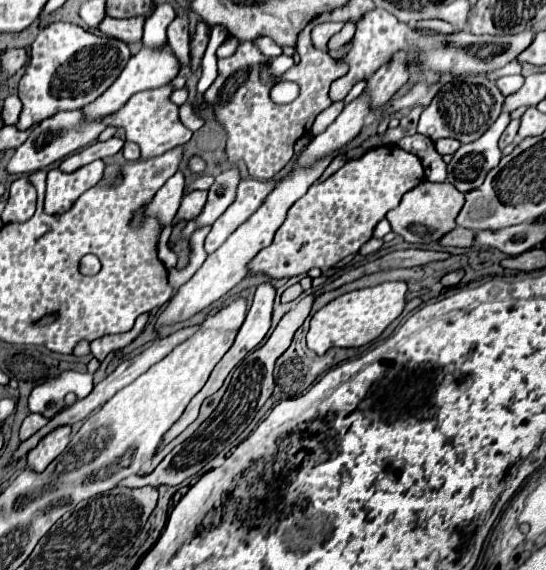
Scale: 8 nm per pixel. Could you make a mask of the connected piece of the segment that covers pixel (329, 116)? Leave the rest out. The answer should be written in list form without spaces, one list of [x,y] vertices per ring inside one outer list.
[[[337,101],[337,103],[331,103],[325,111],[321,111],[321,113],[317,115],[313,127],[311,127],[311,135],[323,133],[323,131],[337,119],[337,115],[343,111],[343,107],[345,107],[345,101]]]

